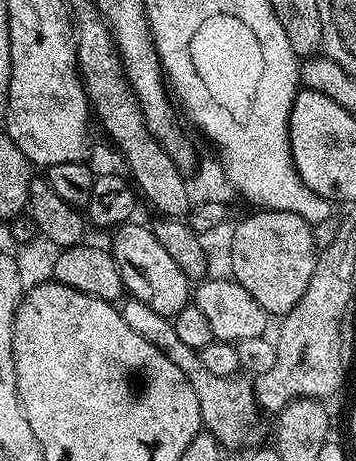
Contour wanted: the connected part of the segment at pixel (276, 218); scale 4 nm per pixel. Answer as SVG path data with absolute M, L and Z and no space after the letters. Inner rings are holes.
M258 209L257 214L249 214L233 230L233 243L229 246L229 266L231 277L238 282L251 296L255 296L255 304L259 304L271 316L284 316L303 300L303 292L307 292L307 283L311 280L311 272L315 272L315 264L319 248L313 243L313 228L303 216L295 216L295 212L282 210Z

